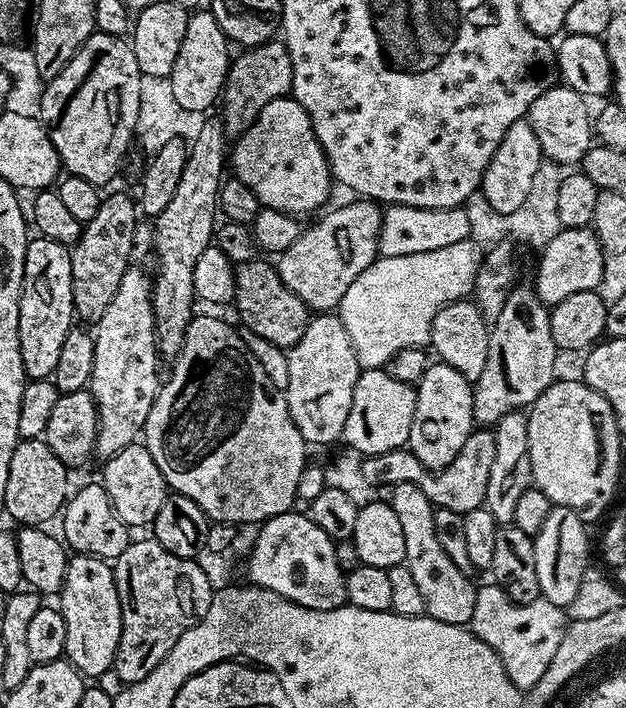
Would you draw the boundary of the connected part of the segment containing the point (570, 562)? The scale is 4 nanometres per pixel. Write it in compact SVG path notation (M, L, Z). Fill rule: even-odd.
M553 506L545 525L542 530L538 530L532 542L534 570L538 570L540 595L563 609L567 609L568 604L574 602L574 594L578 594L578 586L582 583L582 574L590 567L588 532L580 520L583 520L581 513L573 508Z

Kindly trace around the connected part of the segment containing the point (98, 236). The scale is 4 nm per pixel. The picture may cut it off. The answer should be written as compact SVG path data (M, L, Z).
M112 192L103 197L98 206L98 214L83 225L76 243L71 245L72 261L72 310L89 322L95 322L106 314L106 306L114 299L118 290L118 282L122 282L122 274L130 267L128 255L132 252L132 235L136 232L136 216L138 204L124 192Z

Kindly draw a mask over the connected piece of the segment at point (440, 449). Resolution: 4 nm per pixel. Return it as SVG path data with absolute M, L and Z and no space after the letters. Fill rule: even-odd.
M439 362L429 363L426 374L422 374L419 384L415 385L416 405L414 422L410 426L407 447L429 470L445 468L462 450L466 438L474 430L472 418L473 385L454 366Z

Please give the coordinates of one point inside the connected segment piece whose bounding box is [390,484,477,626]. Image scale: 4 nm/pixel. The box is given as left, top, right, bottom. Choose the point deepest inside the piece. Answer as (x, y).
(448, 594)

